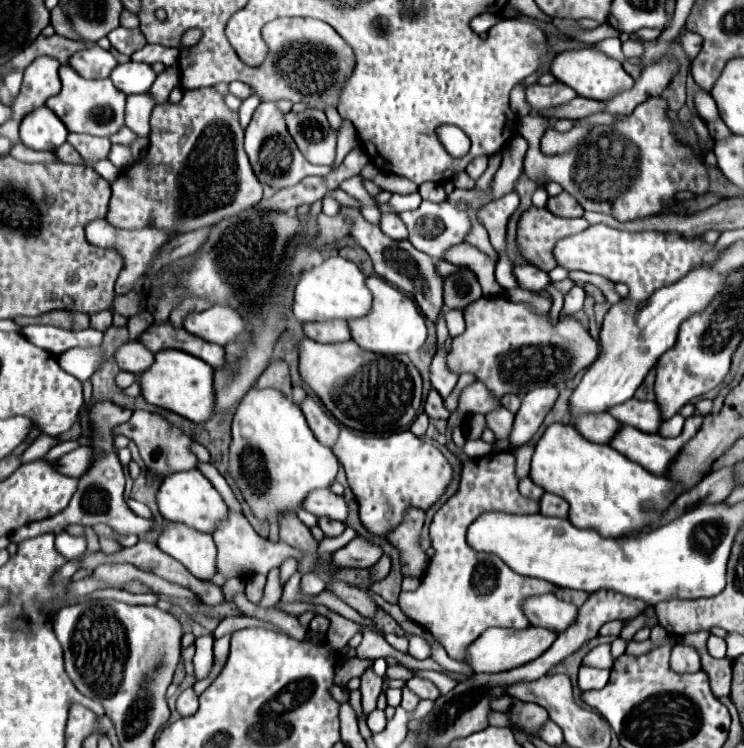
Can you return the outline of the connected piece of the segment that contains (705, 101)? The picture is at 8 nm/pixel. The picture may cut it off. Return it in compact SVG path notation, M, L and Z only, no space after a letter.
M698 92L696 98L694 98L694 102L696 102L696 110L698 110L698 114L700 114L702 120L714 120L714 118L718 118L716 102L712 100L712 96L708 92Z

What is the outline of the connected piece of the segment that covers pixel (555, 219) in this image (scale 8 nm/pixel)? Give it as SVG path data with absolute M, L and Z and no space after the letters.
M530 206L518 220L516 244L522 258L544 272L550 272L556 266L552 256L556 240L578 234L584 228L588 228L584 218L560 218L546 208Z

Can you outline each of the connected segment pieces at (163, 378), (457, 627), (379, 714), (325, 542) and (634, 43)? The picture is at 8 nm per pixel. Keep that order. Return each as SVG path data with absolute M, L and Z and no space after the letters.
M172 348L156 352L154 364L140 374L140 390L148 404L176 412L192 422L206 422L214 414L214 392L212 392L212 366L196 356L176 352Z
M494 452L494 456L464 462L458 492L436 512L430 524L432 548L436 554L430 560L428 572L416 592L400 594L398 604L408 618L426 628L454 660L464 660L466 648L490 626L510 626L518 630L530 626L520 610L522 600L556 590L554 584L520 576L496 556L476 552L466 544L466 528L482 512L500 510L508 514L536 514L540 510L538 502L520 496L514 462L510 452Z
M372 710L372 714L368 714L368 728L370 732L382 732L386 728L386 714L384 710Z
M346 528L340 536L336 536L336 538L322 538L320 542L318 542L318 548L316 548L316 554L318 556L322 556L322 554L332 554L332 552L336 552L336 550L340 550L342 546L346 546L352 538L356 536L356 532L352 530L352 528Z
M626 40L622 44L622 52L624 52L626 58L638 58L638 56L644 54L644 46L642 46L640 40Z

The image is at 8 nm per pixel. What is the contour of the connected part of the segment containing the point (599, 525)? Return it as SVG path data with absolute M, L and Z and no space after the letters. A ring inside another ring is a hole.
M560 422L550 424L536 442L530 478L536 480L536 484L540 484L540 488L544 488L546 492L562 496L570 504L568 518L576 528L596 530L606 538L642 530L652 520L660 518L680 492L680 486L676 486L666 476L650 474L646 468L630 462L612 446L588 442L576 432L572 424ZM648 500L660 506L656 514L642 510L642 502Z

